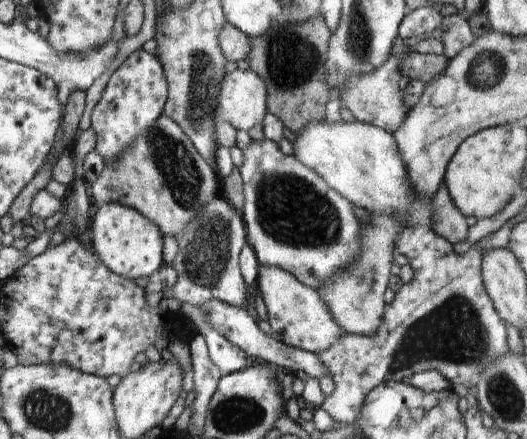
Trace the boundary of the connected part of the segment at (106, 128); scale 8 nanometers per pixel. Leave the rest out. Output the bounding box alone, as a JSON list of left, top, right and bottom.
[92,48,168,164]

